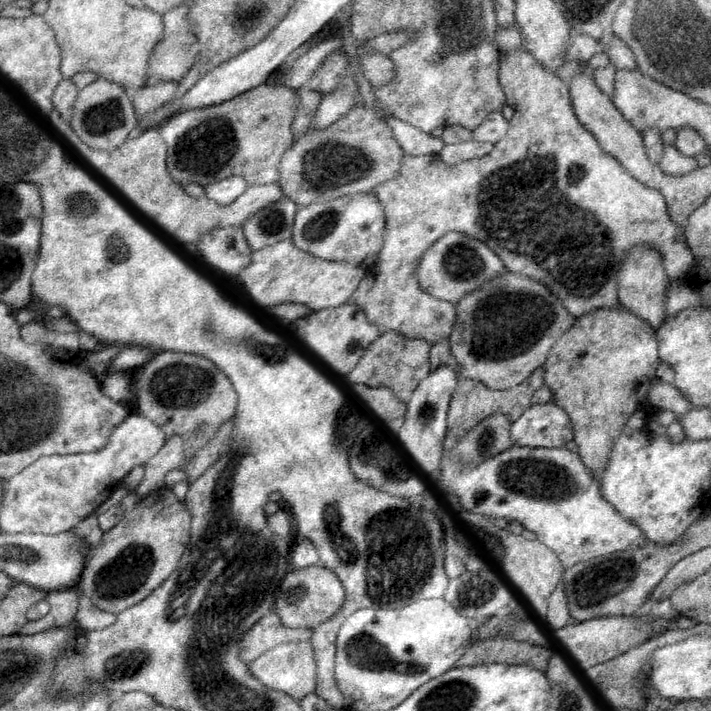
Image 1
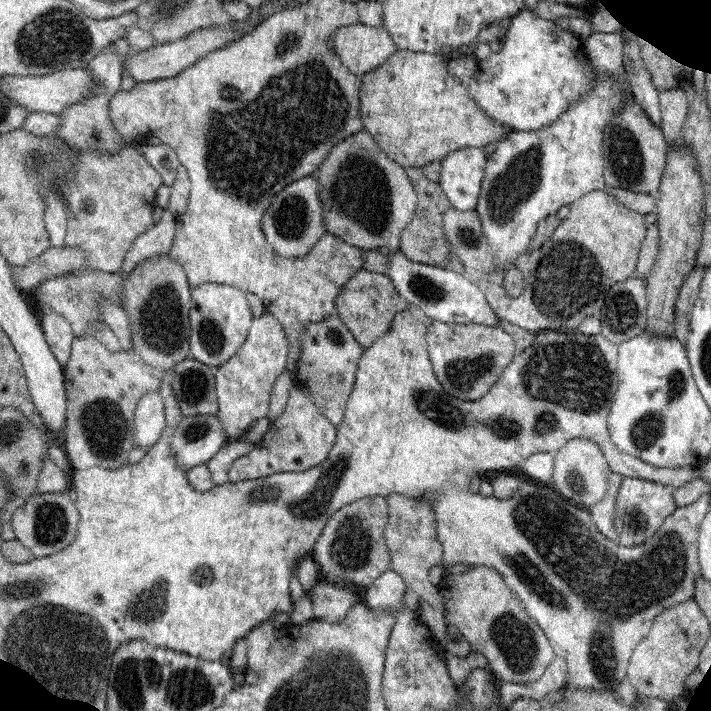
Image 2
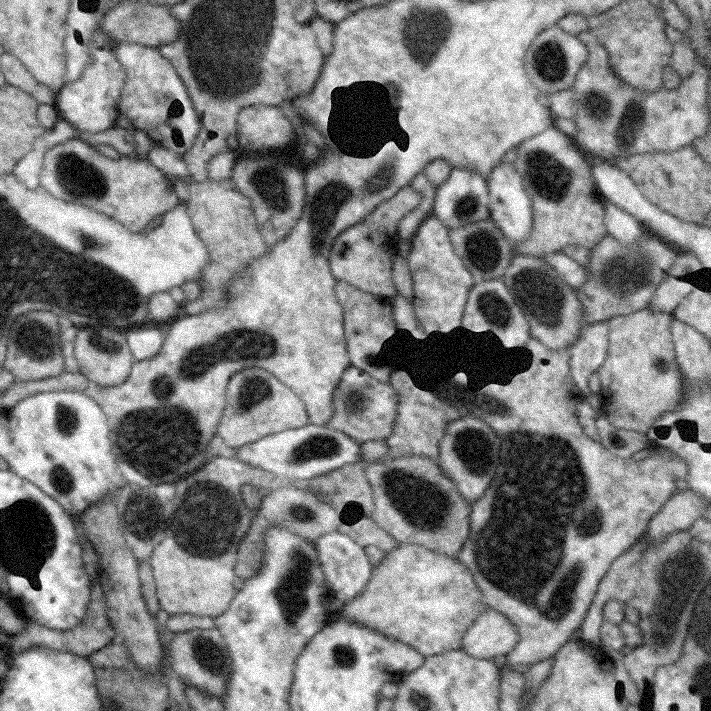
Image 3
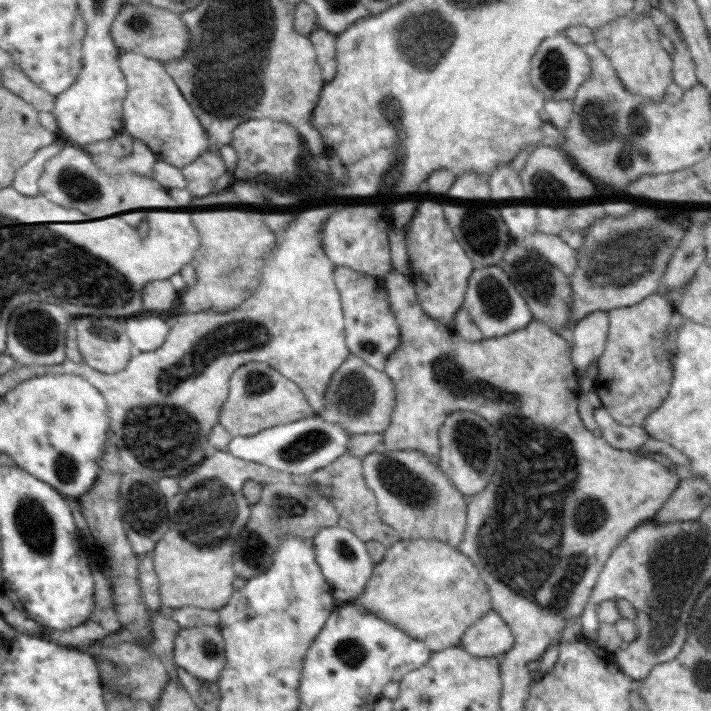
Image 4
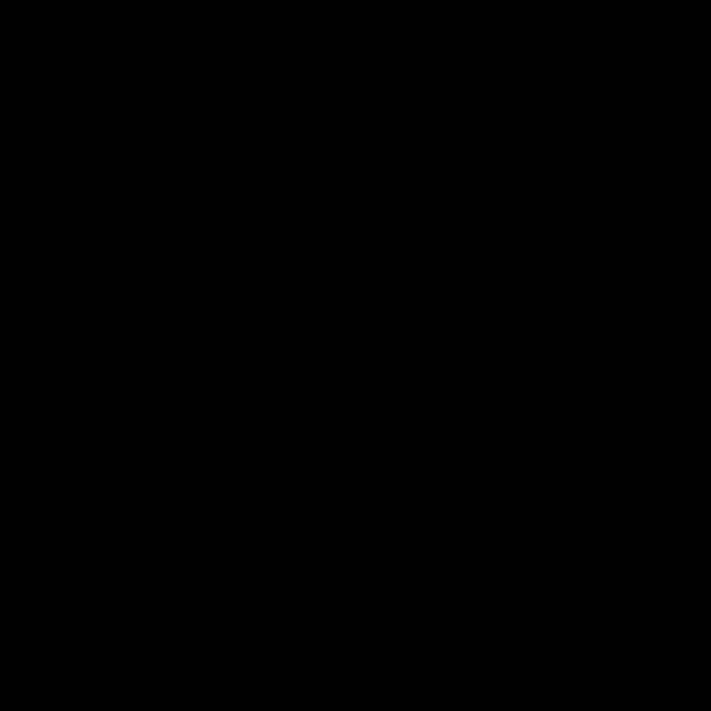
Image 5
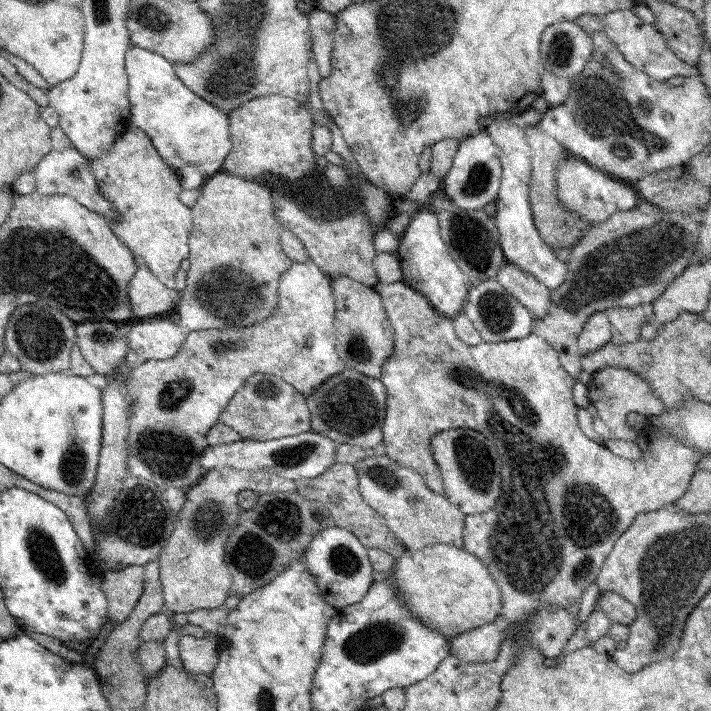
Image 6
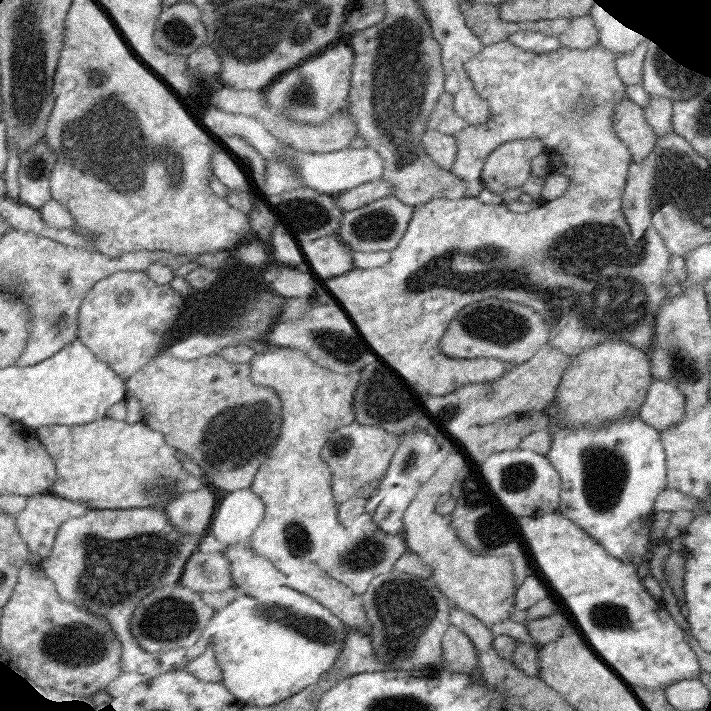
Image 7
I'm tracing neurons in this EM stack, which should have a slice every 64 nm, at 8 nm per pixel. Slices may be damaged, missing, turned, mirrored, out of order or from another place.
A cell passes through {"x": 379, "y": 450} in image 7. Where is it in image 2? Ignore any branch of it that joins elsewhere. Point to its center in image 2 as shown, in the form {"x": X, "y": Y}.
{"x": 467, "y": 358}

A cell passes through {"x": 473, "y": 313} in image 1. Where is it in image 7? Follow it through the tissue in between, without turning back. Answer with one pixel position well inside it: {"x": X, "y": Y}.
{"x": 531, "y": 385}

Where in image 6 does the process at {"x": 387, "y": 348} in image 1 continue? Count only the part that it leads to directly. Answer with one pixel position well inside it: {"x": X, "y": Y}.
{"x": 351, "y": 408}

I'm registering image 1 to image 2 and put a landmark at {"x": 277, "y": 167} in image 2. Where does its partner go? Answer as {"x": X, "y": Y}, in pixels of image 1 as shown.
{"x": 511, "y": 239}

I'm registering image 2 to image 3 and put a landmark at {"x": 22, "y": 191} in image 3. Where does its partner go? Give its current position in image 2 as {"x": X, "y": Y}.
{"x": 575, "y": 656}

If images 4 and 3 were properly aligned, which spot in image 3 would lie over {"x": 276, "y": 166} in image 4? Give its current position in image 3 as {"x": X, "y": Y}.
{"x": 276, "y": 148}

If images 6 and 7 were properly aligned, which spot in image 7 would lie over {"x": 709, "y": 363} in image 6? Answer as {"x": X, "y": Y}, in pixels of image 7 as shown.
{"x": 530, "y": 68}

